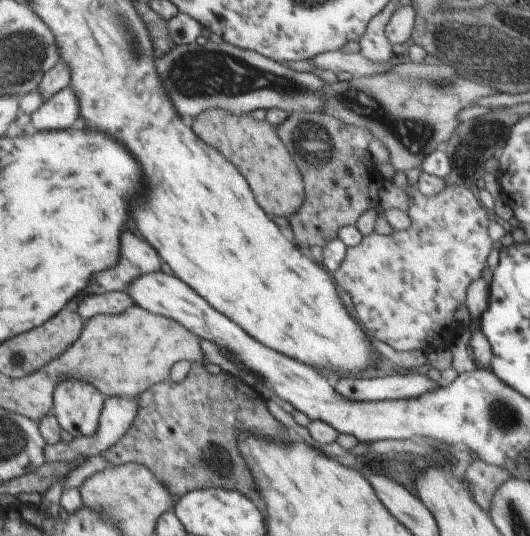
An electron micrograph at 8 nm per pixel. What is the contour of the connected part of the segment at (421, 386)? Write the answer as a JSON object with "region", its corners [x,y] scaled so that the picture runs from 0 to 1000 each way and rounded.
{"region":[[[785,690],[764,701],[726,701],[726,705],[647,705],[640,709],[636,731],[651,735],[658,746],[753,746],[753,743],[791,743],[802,731],[830,724],[834,713],[821,713],[808,700]]]}

